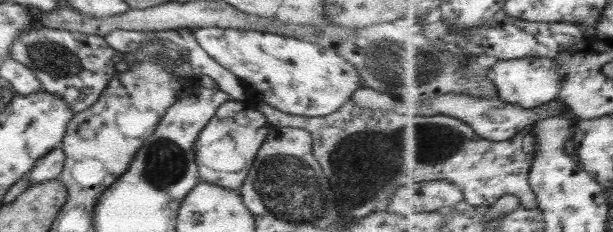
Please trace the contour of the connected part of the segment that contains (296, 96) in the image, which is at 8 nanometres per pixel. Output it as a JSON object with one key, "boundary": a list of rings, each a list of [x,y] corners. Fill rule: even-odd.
{"boundary":[[[201,27],[193,30],[197,43],[219,65],[255,91],[261,103],[290,115],[324,117],[335,113],[362,86],[353,64],[335,50],[320,45],[246,29]]]}

